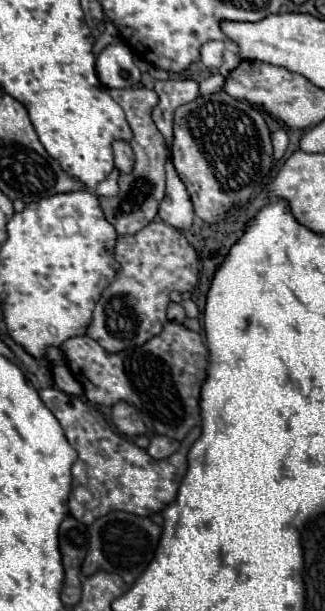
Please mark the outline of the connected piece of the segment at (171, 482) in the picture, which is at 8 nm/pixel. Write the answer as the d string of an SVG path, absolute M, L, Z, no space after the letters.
M55 387L41 389L39 395L41 395L41 401L51 409L51 413L61 423L71 447L75 447L75 451L79 453L79 459L73 465L73 485L75 487L79 487L79 485L93 487L99 493L99 505L95 509L87 509L75 497L71 497L69 511L77 521L81 521L83 525L91 525L97 517L103 517L105 513L111 513L115 509L147 517L147 515L167 509L175 501L177 489L187 471L187 451L197 441L197 437L201 433L199 427L195 427L183 439L177 453L173 453L167 461L165 459L157 461L157 459L149 457L149 453L145 449L137 447L135 443L131 443L125 437L121 437L119 433L115 433L107 425L107 421L101 417L101 413L97 409L85 405L79 397L71 397Z

